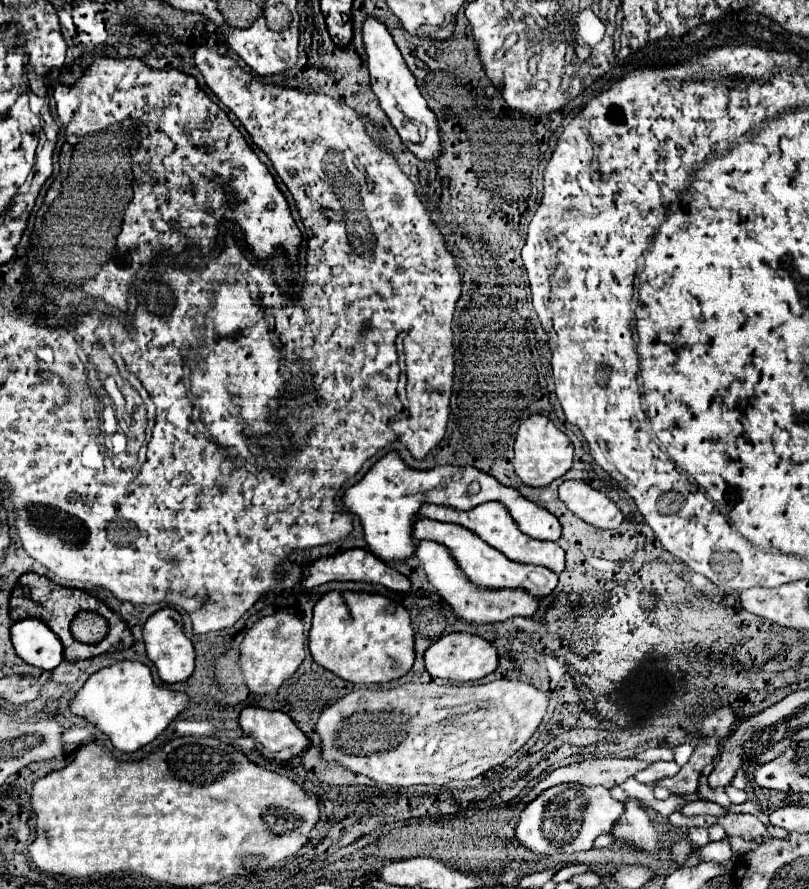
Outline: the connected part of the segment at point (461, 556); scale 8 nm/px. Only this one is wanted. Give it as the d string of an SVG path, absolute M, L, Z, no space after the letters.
M421 517L421 519L417 519L413 523L413 537L415 539L439 541L439 543L447 545L449 549L453 549L459 567L465 571L467 577L471 577L473 583L477 583L481 587L487 587L487 589L503 589L503 587L525 589L525 591L529 591L535 597L545 597L557 587L557 575L551 573L551 569L537 567L537 565L513 563L503 553L499 553L497 549L487 545L479 535L475 535L469 529L459 527L455 523L441 523L441 521L431 521L431 519Z

